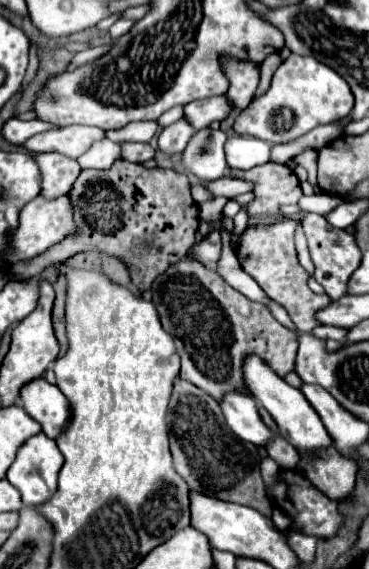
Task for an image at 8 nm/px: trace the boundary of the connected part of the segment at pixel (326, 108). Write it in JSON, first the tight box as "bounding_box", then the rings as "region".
{"bounding_box":[235,54,353,144],"region":[[[291,54],[273,74],[273,82],[271,88],[261,96],[255,98],[235,120],[235,132],[241,136],[253,136],[253,138],[261,138],[273,144],[283,144],[283,142],[291,142],[303,134],[307,134],[309,130],[313,130],[315,126],[321,124],[331,124],[331,122],[339,122],[343,118],[347,118],[347,114],[353,110],[353,92],[349,88],[349,84],[329,66],[321,64],[317,58],[311,56],[297,56]]]}

